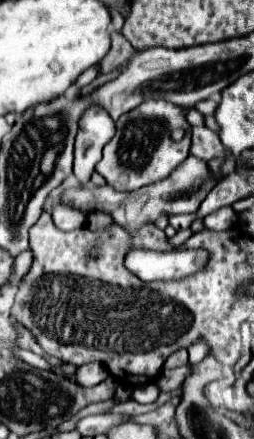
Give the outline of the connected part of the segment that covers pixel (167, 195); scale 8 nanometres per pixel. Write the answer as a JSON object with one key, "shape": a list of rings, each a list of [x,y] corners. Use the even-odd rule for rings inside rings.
{"shape":[[[189,156],[165,180],[159,180],[159,182],[149,184],[149,186],[143,186],[139,190],[119,192],[119,190],[115,190],[111,186],[103,186],[103,188],[97,188],[97,186],[81,188],[79,186],[75,190],[63,192],[61,200],[69,202],[77,210],[83,210],[85,214],[91,212],[91,210],[101,210],[101,212],[109,214],[117,224],[123,224],[129,232],[135,232],[135,228],[139,228],[141,224],[155,222],[161,212],[165,212],[165,214],[195,214],[199,210],[199,204],[205,200],[207,192],[213,186],[215,186],[215,178],[209,172],[207,162],[199,160],[195,156]]]}

